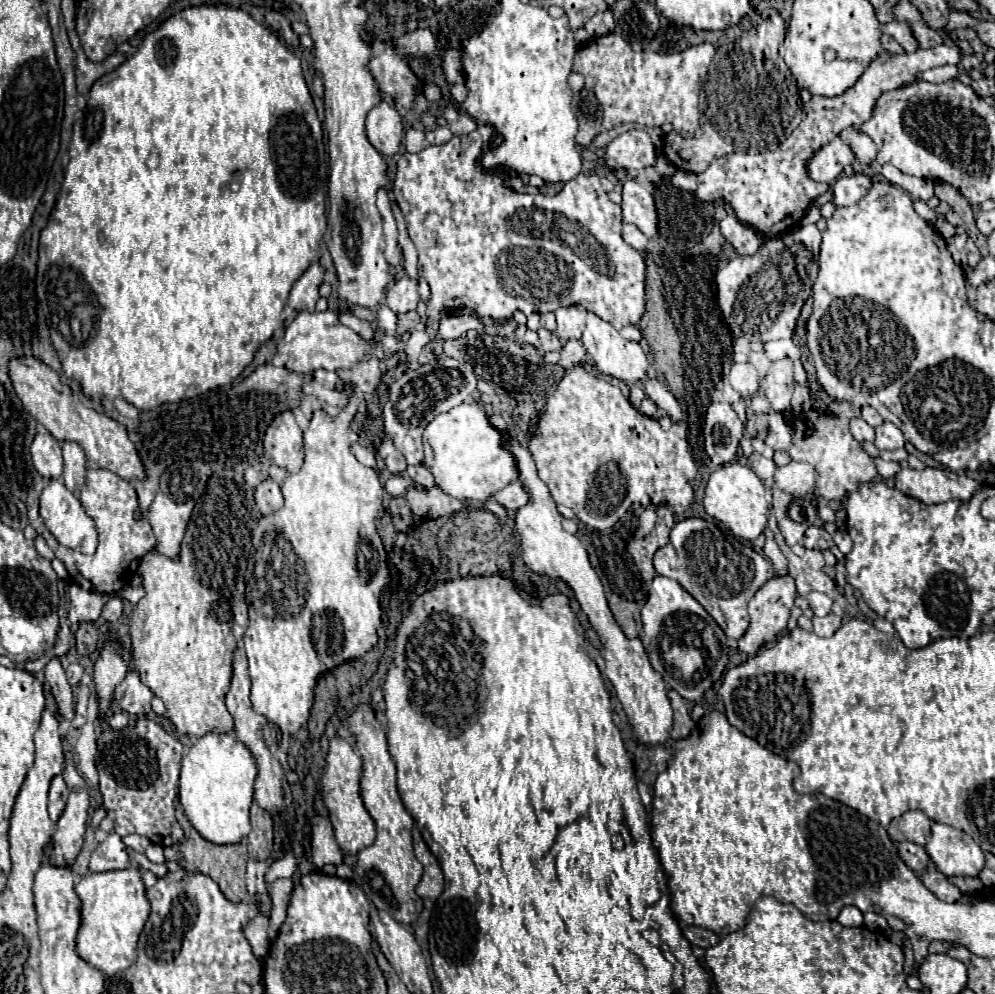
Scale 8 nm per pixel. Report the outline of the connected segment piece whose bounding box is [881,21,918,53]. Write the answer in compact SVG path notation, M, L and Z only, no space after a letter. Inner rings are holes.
M894 21L882 25L882 33L889 34L897 41L907 53L915 52L918 49L918 42L912 36L912 31L907 24Z

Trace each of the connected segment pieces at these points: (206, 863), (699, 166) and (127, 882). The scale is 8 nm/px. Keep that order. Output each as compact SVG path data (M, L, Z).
M176 804L176 820L180 822L182 830L184 830L184 836L186 836L186 842L182 844L182 856L184 860L188 862L190 870L196 870L196 872L202 872L206 876L210 876L222 890L222 894L234 902L234 904L240 904L246 900L248 892L246 892L246 860L248 860L248 850L246 850L246 844L244 842L238 842L238 844L230 844L230 846L216 846L208 840L204 840L196 830L194 826L188 822L188 818L184 816L182 812L182 806Z
M710 122L702 124L692 140L686 140L676 132L668 132L664 136L664 156L670 164L686 172L704 172L718 156L724 154L728 154L728 146Z
M138 868L120 872L88 874L76 884L80 898L80 930L76 936L76 952L90 966L98 968L104 976L116 976L136 962L138 936L148 920L150 904Z

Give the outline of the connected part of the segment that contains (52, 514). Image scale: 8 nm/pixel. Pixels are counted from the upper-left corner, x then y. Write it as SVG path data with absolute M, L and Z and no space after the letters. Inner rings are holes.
M50 480L50 484L44 488L40 496L40 516L46 524L46 528L52 532L52 536L72 550L78 550L82 554L96 552L98 536L96 536L96 524L92 524L92 518L84 512L80 500L68 492L68 488L60 480Z

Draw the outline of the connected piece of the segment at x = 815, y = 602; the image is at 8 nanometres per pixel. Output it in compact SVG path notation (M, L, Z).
M812 592L812 596L806 596L810 608L814 610L816 616L826 616L830 614L832 608L832 600L828 596L824 596L822 592Z

